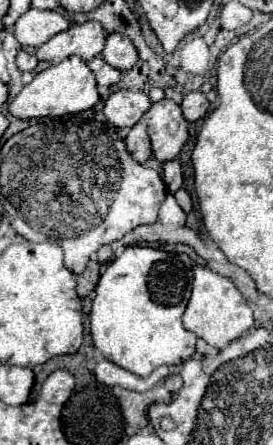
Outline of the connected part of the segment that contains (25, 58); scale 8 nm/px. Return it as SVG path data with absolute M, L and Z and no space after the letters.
M26 51L18 53L18 67L22 71L34 71L36 65L38 65L38 57L34 53L26 53Z

